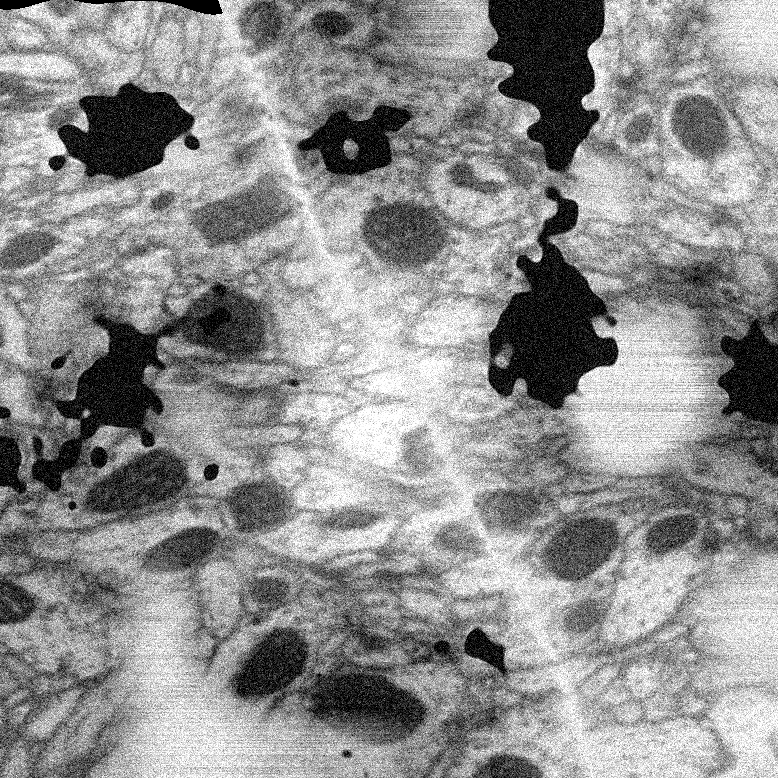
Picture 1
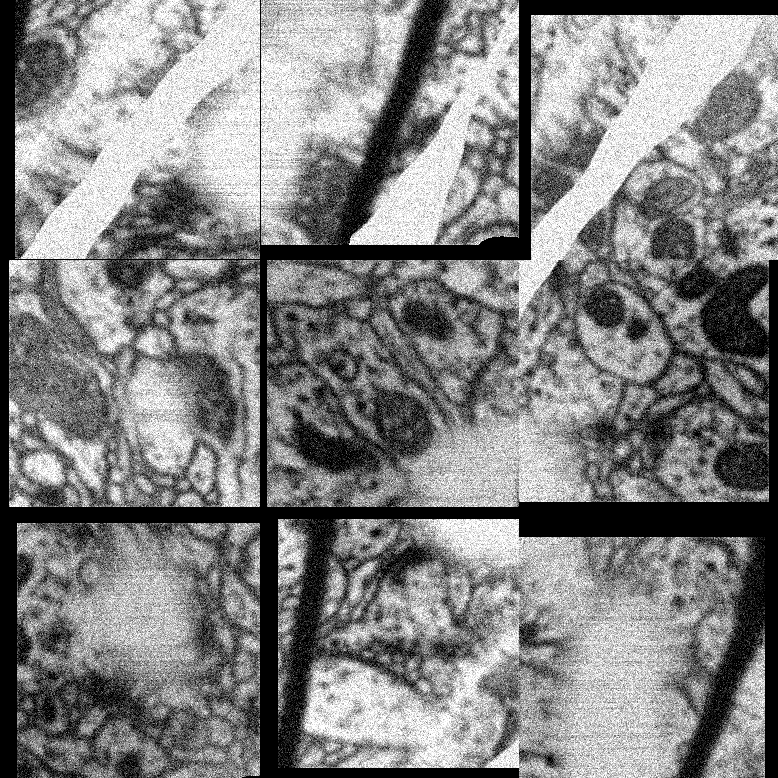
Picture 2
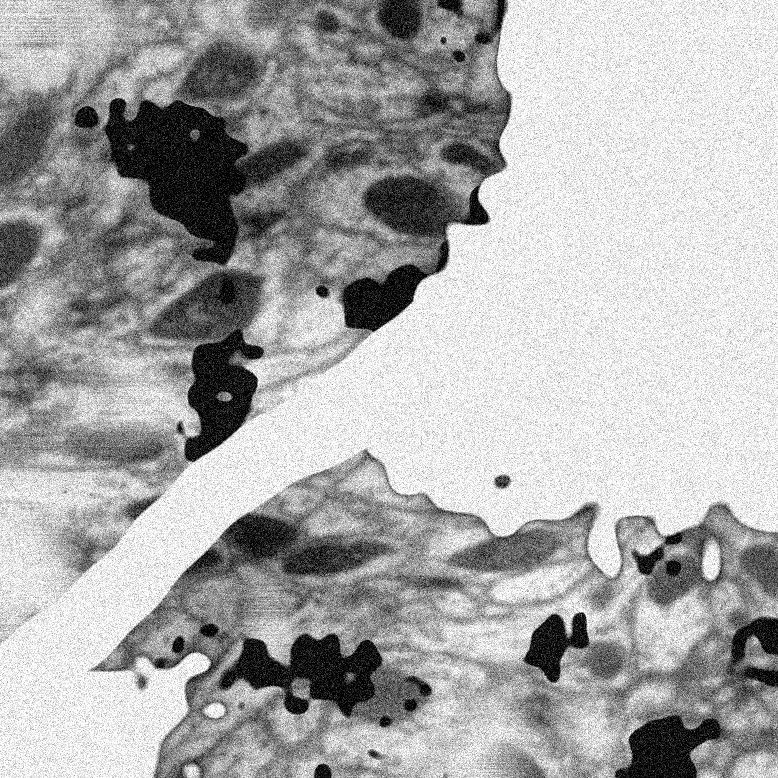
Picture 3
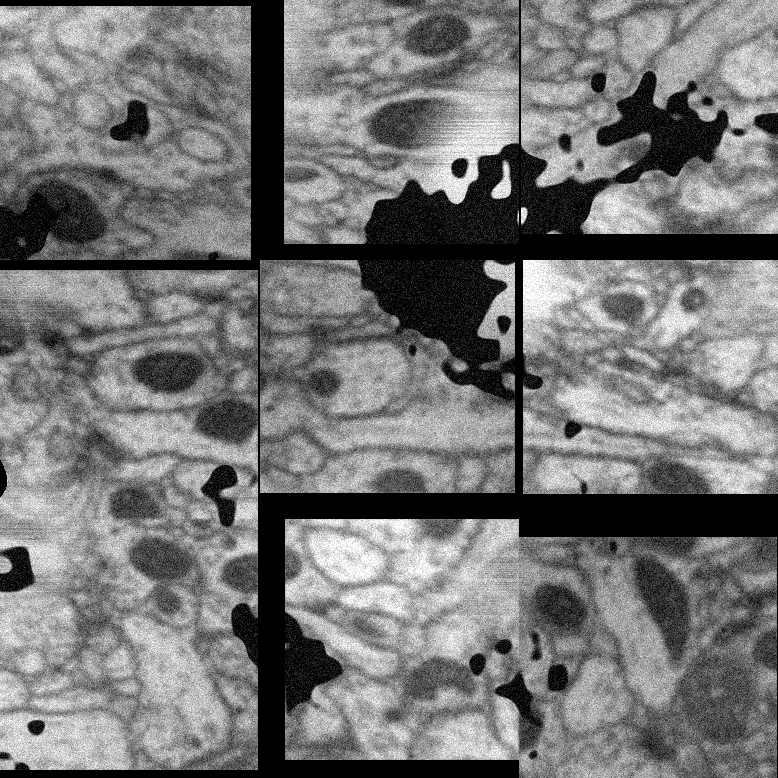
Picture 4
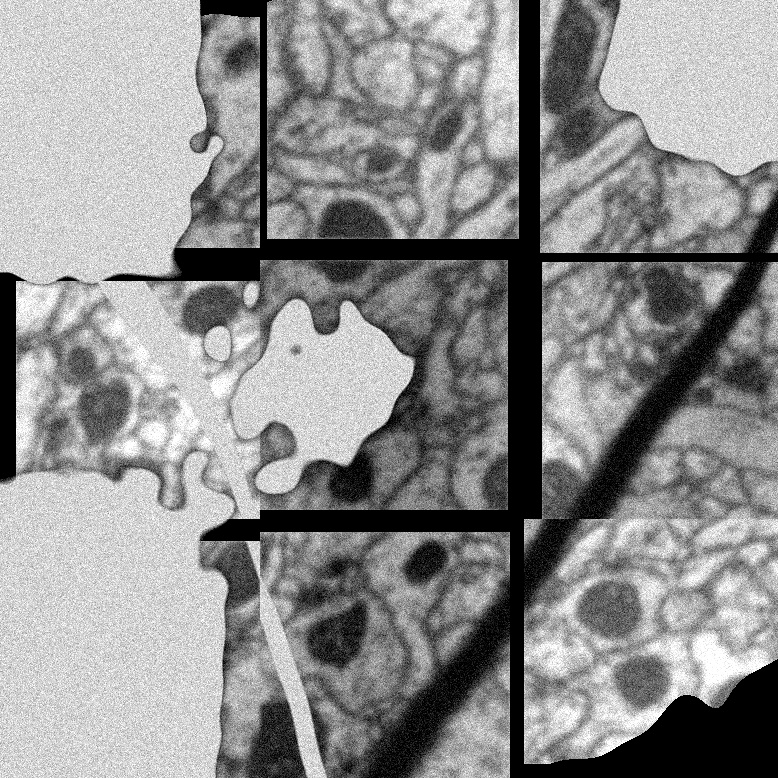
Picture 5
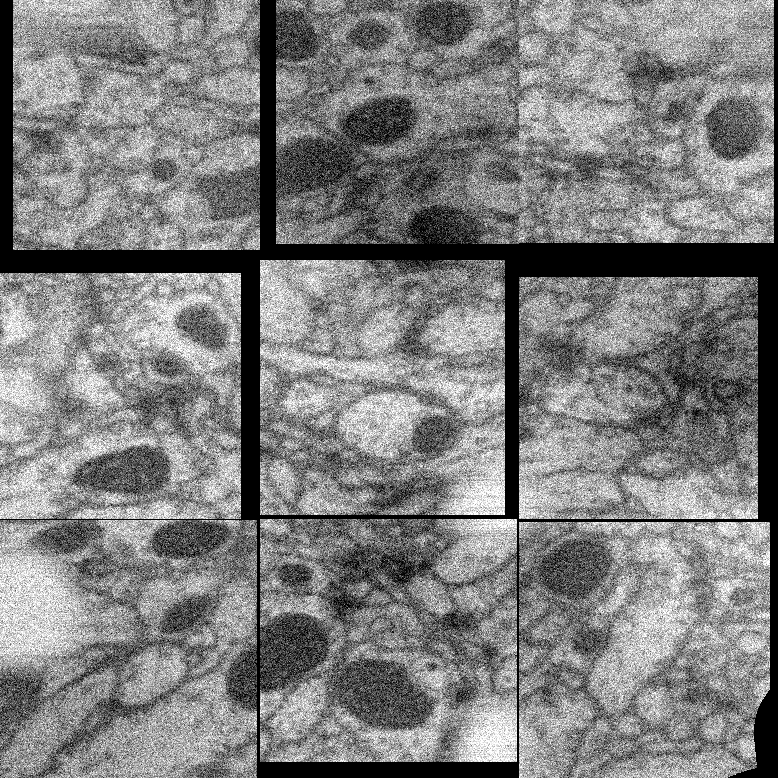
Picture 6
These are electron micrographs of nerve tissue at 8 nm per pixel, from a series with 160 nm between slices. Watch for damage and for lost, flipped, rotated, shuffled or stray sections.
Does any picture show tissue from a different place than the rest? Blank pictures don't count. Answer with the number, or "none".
2

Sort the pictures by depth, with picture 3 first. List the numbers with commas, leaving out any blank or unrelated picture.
3, 1, 6, 4, 5

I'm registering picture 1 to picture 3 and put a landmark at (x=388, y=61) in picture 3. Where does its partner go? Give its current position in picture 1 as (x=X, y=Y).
(x=412, y=69)

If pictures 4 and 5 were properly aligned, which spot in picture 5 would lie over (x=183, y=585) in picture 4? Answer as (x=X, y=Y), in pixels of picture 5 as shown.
(x=103, y=354)

